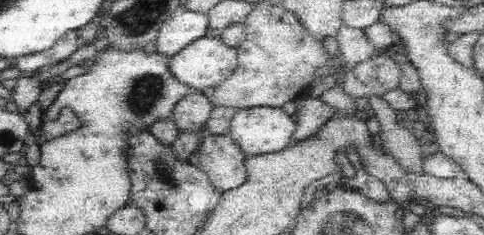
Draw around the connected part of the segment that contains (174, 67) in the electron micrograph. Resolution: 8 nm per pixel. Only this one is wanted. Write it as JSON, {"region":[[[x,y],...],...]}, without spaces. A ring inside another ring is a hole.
{"region":[[[206,35],[171,57],[168,66],[178,82],[202,92],[204,88],[219,86],[233,74],[238,66],[238,53],[236,48],[225,45],[220,37]]]}

